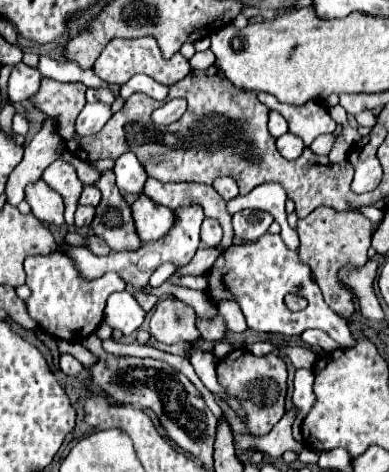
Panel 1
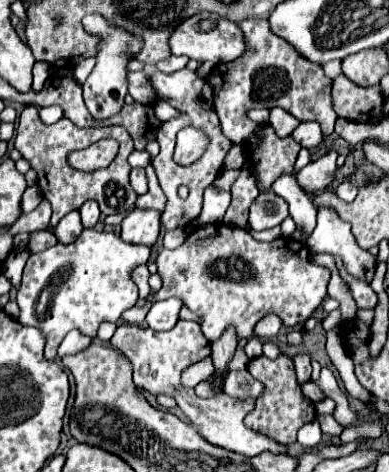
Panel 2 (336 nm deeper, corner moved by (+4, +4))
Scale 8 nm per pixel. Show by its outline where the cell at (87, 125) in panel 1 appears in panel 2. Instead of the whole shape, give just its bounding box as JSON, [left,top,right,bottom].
[81,15,143,121]

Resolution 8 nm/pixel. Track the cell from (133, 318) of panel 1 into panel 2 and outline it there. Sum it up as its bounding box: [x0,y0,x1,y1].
[145,297,183,331]

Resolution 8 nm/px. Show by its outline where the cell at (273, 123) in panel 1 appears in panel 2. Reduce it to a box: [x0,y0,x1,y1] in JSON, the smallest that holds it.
[269,109,299,137]

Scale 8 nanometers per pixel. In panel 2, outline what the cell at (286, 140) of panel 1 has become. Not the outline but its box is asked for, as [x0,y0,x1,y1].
[291,121,323,149]

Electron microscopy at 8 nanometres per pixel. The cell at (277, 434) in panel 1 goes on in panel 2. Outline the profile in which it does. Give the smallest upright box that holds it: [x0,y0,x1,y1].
[293,353,311,387]

